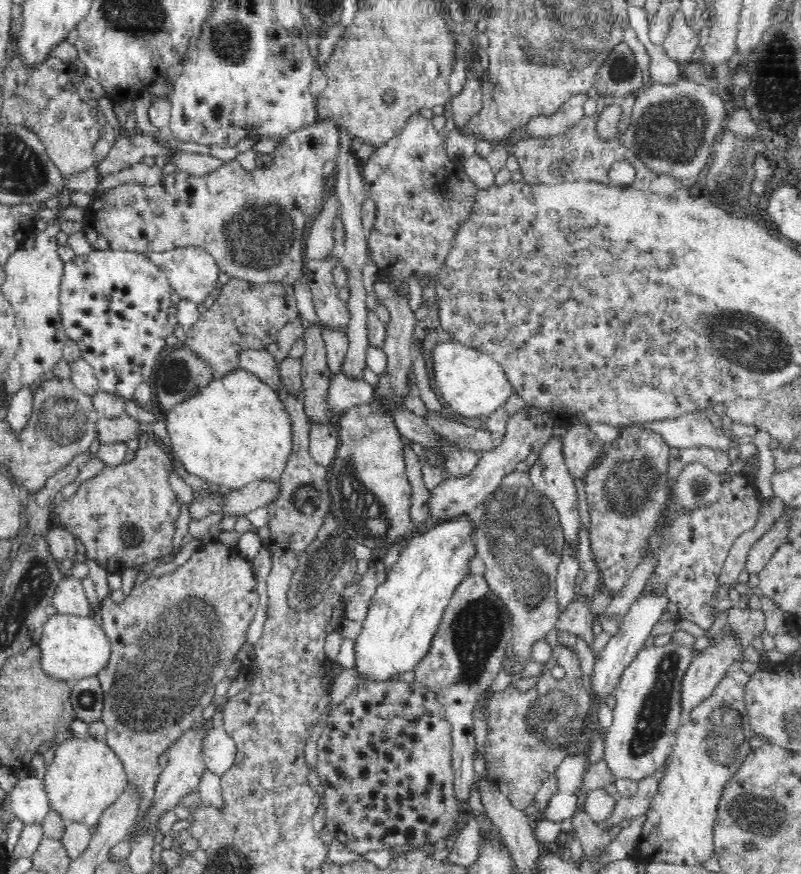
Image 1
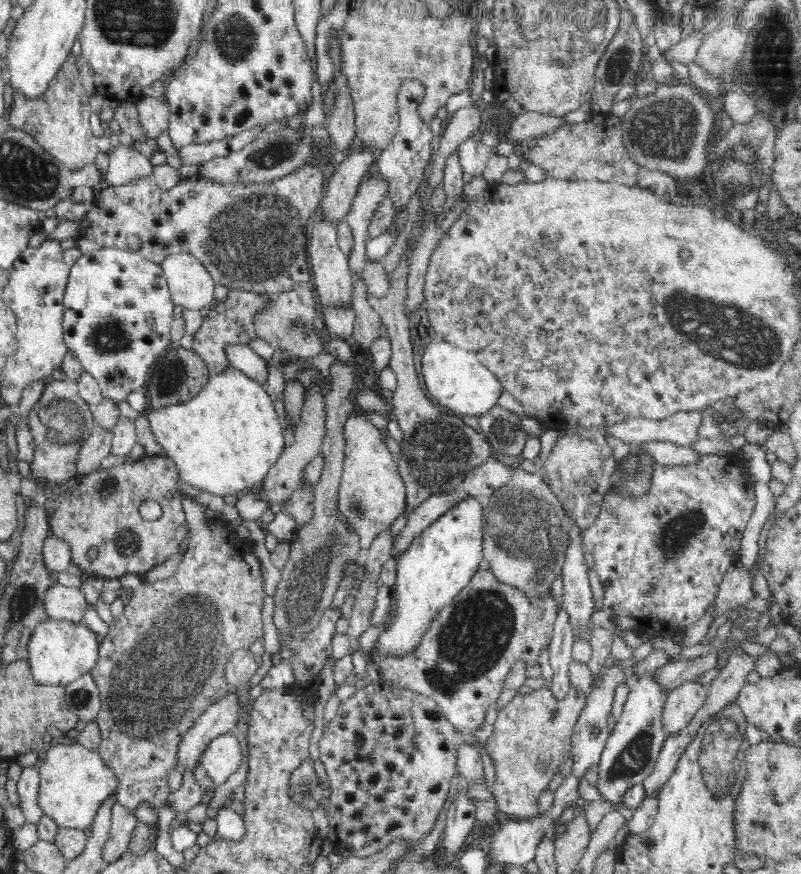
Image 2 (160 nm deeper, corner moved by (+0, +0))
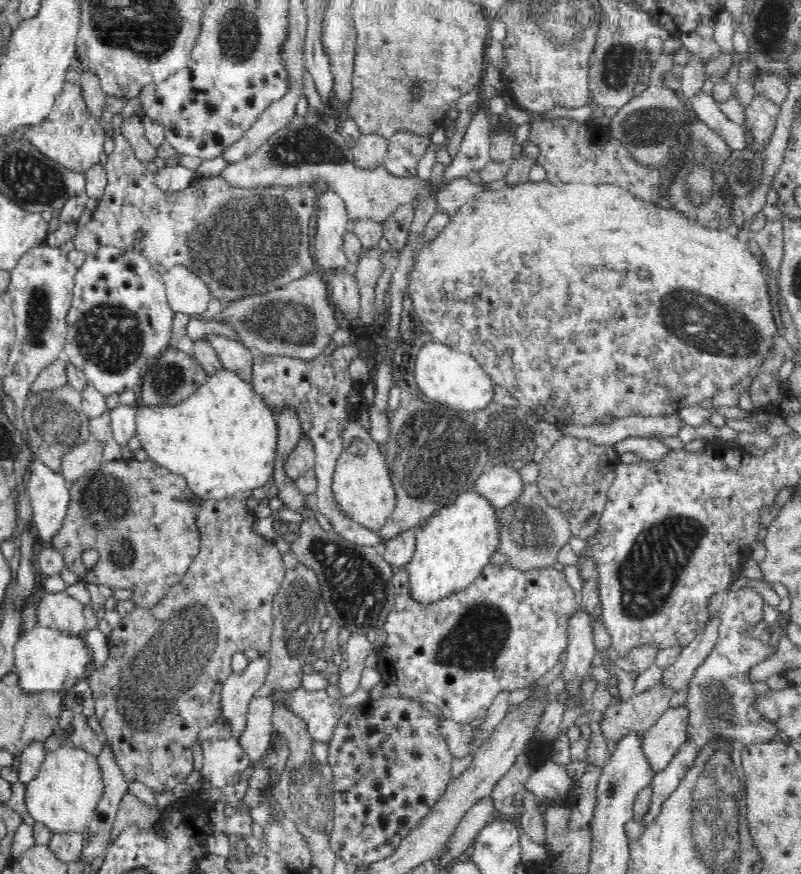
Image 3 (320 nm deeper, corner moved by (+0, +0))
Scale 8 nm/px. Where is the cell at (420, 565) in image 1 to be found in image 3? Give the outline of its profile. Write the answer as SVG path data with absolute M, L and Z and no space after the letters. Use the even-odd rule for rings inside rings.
M474 491L459 494L450 504L441 506L418 526L415 534L415 549L411 559L405 564L409 595L418 605L430 605L450 599L461 590L468 588L484 565L489 562L498 546L497 516L495 507Z

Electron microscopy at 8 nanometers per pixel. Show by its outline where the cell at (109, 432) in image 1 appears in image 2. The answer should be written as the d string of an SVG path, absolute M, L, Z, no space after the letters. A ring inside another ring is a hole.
M98 424L91 427L90 438L86 438L86 442L83 442L78 454L76 468L79 477L101 468L100 464L104 458L110 456L113 438L113 429Z

